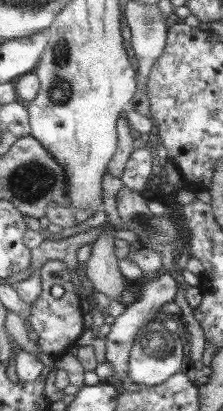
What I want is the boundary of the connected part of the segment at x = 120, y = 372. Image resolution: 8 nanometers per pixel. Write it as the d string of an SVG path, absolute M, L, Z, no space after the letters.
M162 270L157 278L143 283L141 291L139 290L136 294L137 299L114 318L105 342L105 360L114 371L113 380L109 383L121 386L131 382L129 380L129 350L133 346L137 332L152 318L154 312L158 311L164 304L172 302L174 296L176 296L176 282L167 272Z

